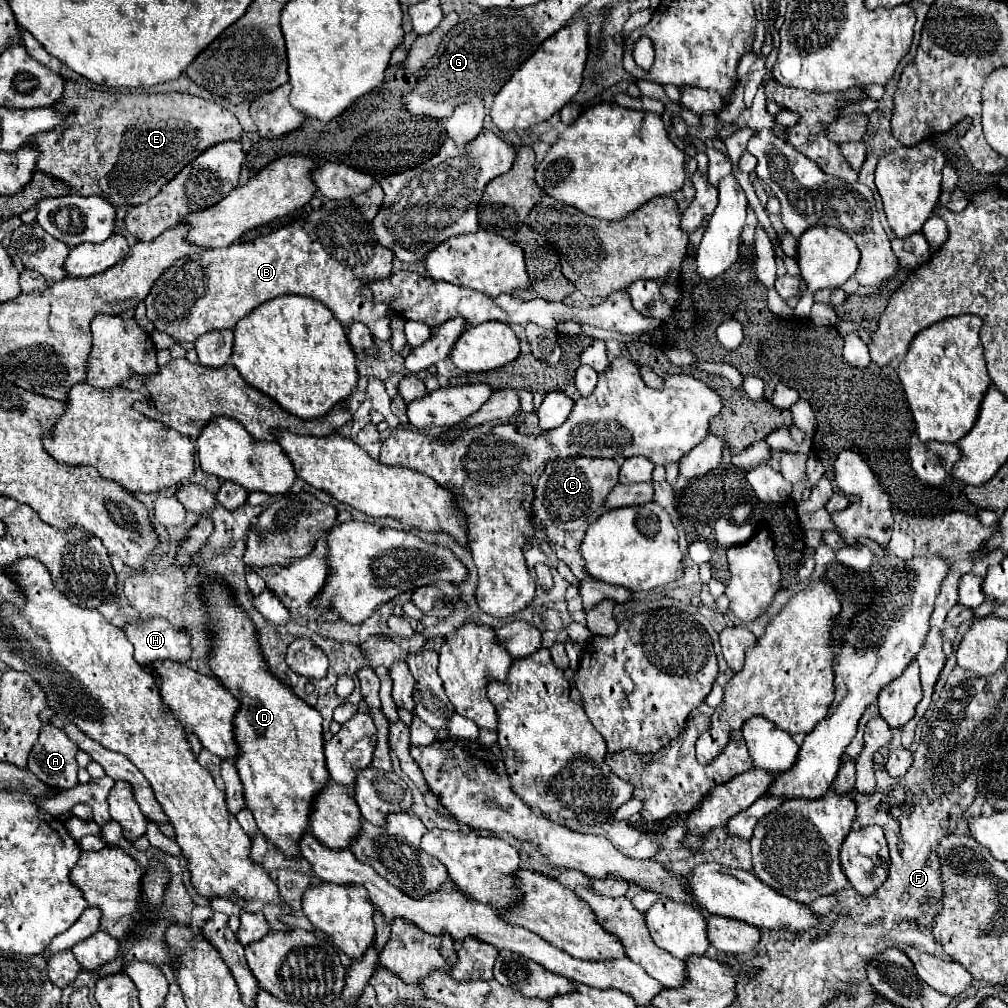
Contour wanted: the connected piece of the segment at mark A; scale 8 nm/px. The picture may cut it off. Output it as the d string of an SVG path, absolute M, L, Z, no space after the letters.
M46 723L32 747L28 769L48 785L72 789L78 785L78 747L66 737L62 729Z

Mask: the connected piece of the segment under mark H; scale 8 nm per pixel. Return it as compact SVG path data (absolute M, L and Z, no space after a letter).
M152 617L122 627L128 641L134 645L136 661L152 673L154 661L188 663L192 657L190 633L176 629L162 617Z

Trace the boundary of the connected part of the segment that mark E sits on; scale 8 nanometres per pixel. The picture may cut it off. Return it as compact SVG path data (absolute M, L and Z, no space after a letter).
M66 79L62 99L52 107L56 107L56 111L66 111L66 115L70 107L74 107L74 119L70 119L74 123L54 127L54 131L42 131L30 139L40 151L36 171L64 181L78 195L98 195L112 205L140 205L152 199L202 151L222 141L238 141L242 133L238 119L228 109L186 93L110 93Z

